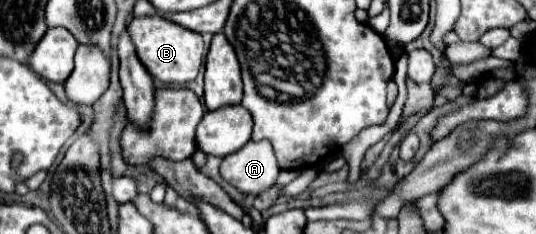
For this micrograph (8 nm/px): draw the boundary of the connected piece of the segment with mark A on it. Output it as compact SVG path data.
M249 140L241 150L237 150L237 154L223 158L219 172L223 180L239 192L257 196L275 184L281 168L277 166L273 148L267 140Z

